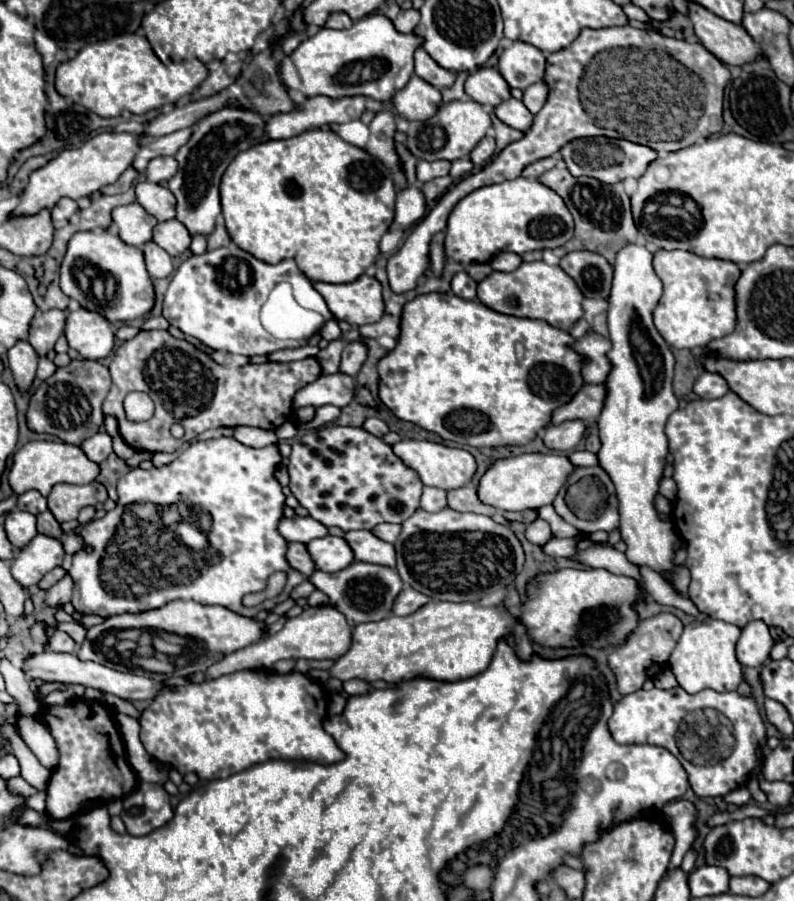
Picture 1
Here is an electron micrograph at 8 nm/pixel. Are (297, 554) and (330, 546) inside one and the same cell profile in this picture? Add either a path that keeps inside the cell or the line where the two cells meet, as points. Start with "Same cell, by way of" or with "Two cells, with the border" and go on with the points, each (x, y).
Two cells, with the border (306, 544), (307, 550), (310, 552), (311, 558), (314, 560), (317, 570)

